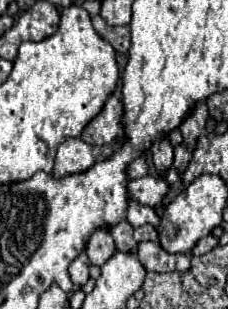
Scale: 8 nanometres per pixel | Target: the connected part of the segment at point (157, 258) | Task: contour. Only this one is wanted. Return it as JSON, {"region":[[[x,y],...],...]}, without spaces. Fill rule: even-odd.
{"region":[[[143,241],[137,245],[137,257],[143,263],[143,267],[147,271],[157,271],[157,273],[165,273],[165,271],[187,271],[189,269],[189,255],[185,253],[165,253],[165,249],[159,243],[153,241]]]}

